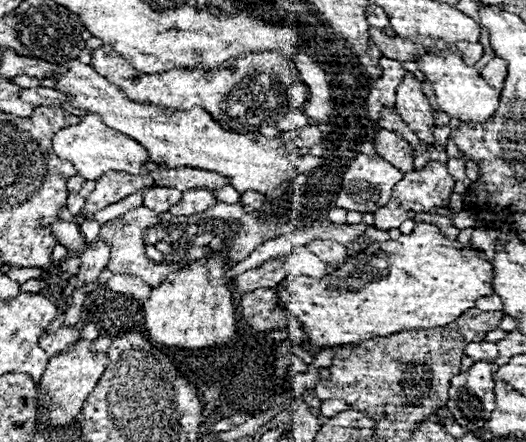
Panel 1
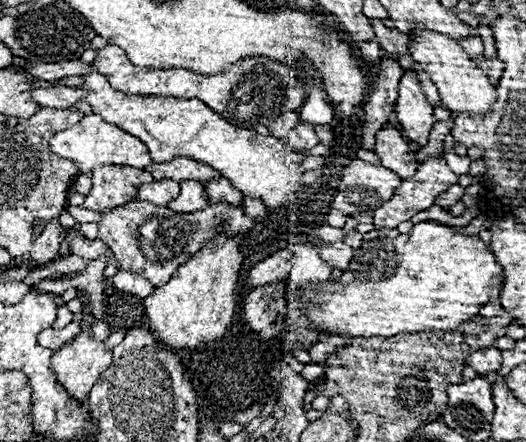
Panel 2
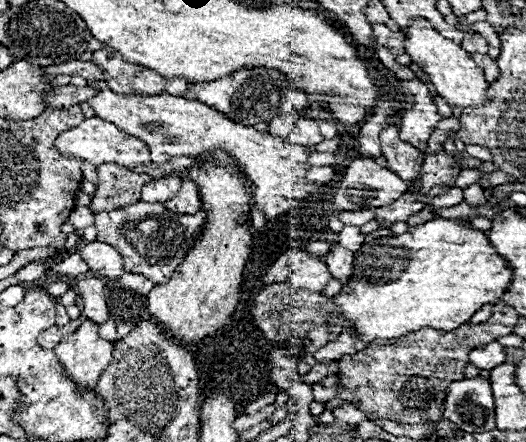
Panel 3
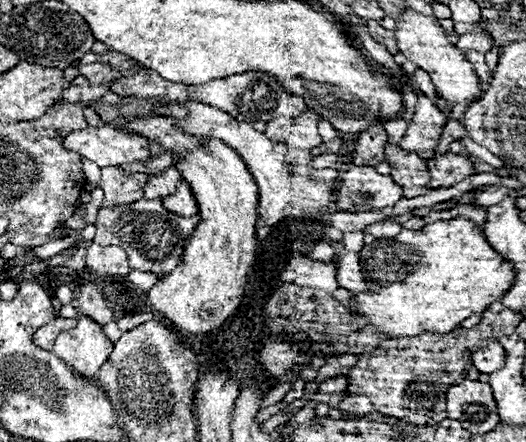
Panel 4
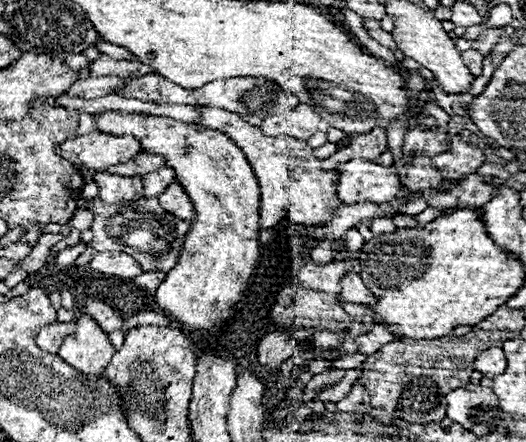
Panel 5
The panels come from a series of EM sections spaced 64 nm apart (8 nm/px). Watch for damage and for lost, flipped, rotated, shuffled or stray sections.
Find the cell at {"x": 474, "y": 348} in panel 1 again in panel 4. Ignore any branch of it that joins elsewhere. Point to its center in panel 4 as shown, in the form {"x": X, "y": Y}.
{"x": 488, "y": 359}

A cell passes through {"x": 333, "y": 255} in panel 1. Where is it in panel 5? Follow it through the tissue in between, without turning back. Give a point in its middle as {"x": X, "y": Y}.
{"x": 353, "y": 292}

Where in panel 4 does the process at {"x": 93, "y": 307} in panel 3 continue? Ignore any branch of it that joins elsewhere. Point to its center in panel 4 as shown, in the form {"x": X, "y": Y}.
{"x": 91, "y": 304}

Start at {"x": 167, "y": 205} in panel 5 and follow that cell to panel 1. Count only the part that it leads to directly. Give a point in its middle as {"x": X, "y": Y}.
{"x": 198, "y": 200}

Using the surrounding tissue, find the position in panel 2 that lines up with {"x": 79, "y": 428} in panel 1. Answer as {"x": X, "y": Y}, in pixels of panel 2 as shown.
{"x": 79, "y": 427}

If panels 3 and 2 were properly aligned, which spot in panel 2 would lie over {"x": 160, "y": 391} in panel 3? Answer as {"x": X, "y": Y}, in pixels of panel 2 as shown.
{"x": 158, "y": 397}

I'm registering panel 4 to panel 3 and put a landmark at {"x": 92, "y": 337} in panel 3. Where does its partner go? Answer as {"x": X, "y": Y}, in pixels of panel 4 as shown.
{"x": 90, "y": 336}

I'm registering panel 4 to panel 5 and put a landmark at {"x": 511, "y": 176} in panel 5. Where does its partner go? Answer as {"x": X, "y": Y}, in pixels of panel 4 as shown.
{"x": 508, "y": 184}

